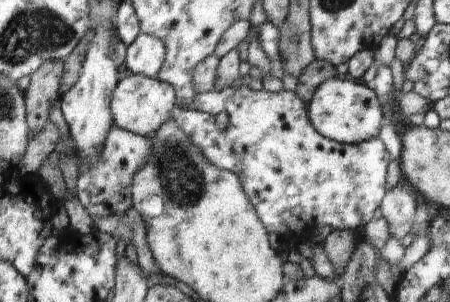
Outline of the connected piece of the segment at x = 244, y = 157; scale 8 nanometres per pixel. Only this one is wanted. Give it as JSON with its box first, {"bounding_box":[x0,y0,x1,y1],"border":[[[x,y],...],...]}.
{"bounding_box":[176,84,391,245],"border":[[[242,84],[242,86],[230,86],[226,90],[226,115],[229,119],[229,124],[226,128],[219,128],[216,124],[215,116],[206,114],[206,112],[200,112],[200,110],[186,109],[186,110],[177,110],[176,111],[176,124],[180,130],[184,130],[190,140],[200,146],[204,158],[214,164],[217,168],[226,170],[236,174],[240,184],[242,184],[242,189],[248,200],[254,206],[258,218],[262,224],[266,226],[266,231],[268,234],[276,234],[278,238],[284,239],[294,245],[300,244],[301,241],[310,241],[312,243],[312,236],[314,236],[314,231],[317,227],[330,226],[330,228],[335,230],[345,230],[349,227],[358,229],[367,223],[370,223],[374,219],[375,210],[380,207],[382,200],[387,192],[386,187],[386,178],[388,176],[388,166],[391,162],[390,154],[384,146],[384,142],[380,138],[370,138],[370,140],[363,141],[359,144],[347,144],[347,143],[338,143],[328,138],[324,138],[316,132],[312,124],[308,120],[306,114],[305,103],[296,96],[295,92],[280,90],[280,92],[268,92],[268,90],[252,90],[248,84]]]}

